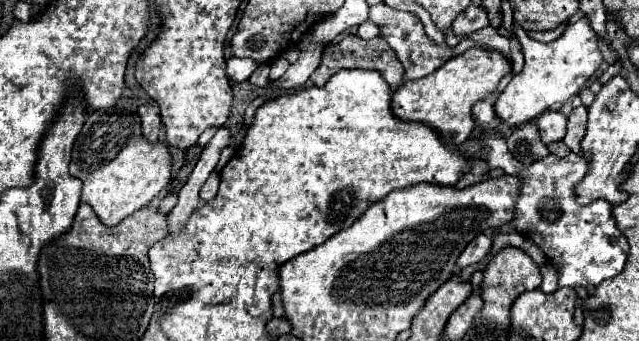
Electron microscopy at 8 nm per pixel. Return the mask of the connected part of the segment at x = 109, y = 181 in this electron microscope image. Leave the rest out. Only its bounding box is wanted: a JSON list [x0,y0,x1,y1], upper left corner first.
[70,108,172,226]

